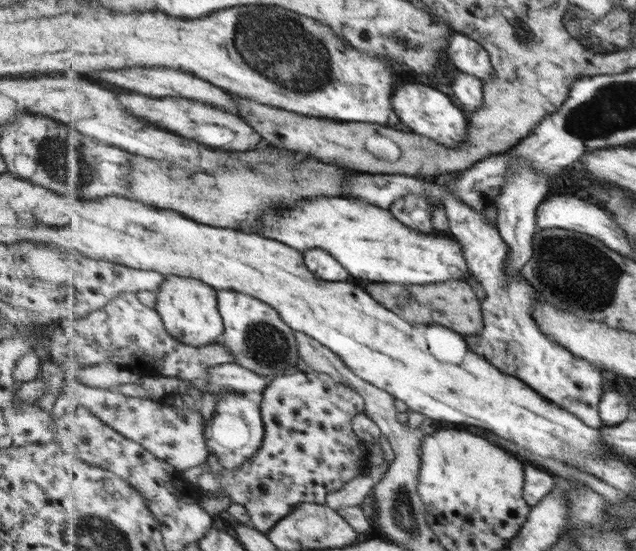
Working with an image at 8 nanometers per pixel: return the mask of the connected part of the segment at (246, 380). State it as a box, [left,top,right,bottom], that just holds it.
[206,362,267,395]

